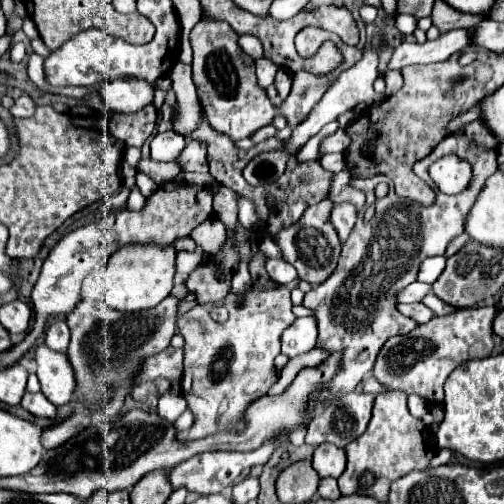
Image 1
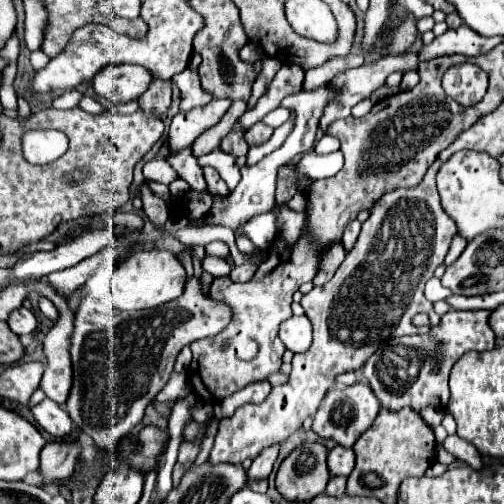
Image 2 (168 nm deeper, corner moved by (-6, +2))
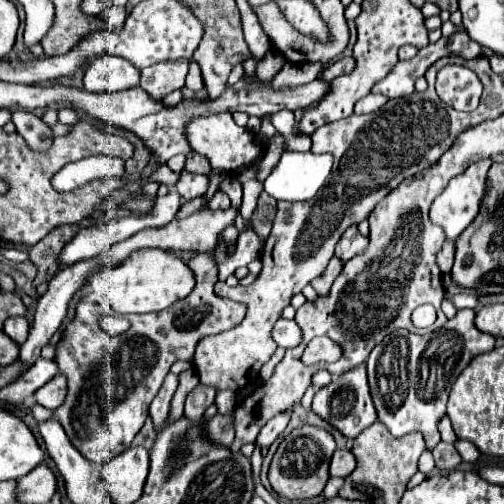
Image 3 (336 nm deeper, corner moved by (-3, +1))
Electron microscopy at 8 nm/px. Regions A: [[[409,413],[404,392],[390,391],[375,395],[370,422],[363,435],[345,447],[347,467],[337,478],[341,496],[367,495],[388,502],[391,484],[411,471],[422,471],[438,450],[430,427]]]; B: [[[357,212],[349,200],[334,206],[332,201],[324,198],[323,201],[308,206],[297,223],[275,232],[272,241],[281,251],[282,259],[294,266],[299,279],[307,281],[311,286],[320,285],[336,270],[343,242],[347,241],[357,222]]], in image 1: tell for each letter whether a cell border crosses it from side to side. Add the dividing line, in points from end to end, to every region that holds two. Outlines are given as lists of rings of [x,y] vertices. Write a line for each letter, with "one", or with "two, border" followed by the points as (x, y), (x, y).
A: one
B: two, border (333, 205), (330, 211), (330, 222), (342, 242)

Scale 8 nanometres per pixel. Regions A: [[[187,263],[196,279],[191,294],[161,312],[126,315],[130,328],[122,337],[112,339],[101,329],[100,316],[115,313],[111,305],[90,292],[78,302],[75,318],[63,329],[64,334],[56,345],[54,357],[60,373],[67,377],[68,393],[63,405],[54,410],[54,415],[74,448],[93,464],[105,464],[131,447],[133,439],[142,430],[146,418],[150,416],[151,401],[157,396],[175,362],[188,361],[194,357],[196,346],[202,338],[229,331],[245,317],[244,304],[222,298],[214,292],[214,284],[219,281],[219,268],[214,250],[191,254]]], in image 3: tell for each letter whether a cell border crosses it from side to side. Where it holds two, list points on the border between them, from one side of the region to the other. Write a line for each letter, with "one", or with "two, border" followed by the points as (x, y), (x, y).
A: one

